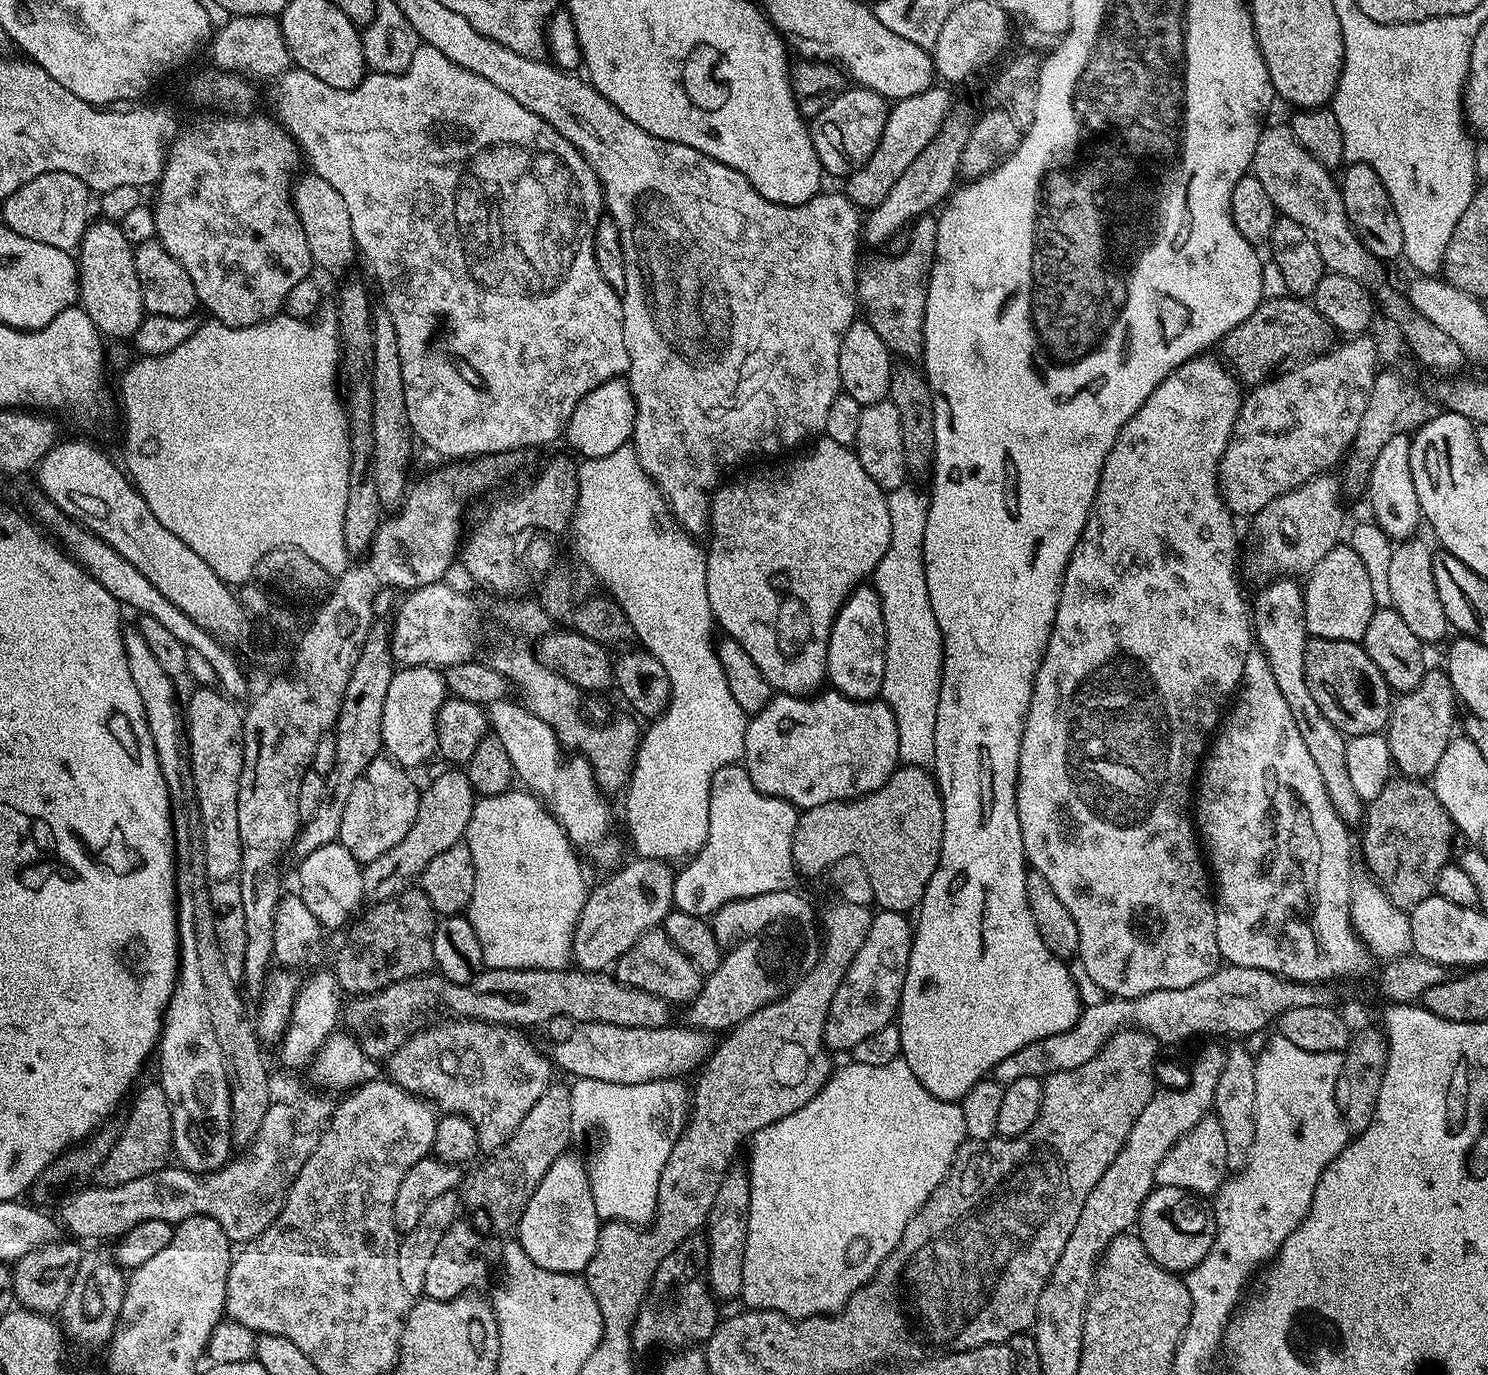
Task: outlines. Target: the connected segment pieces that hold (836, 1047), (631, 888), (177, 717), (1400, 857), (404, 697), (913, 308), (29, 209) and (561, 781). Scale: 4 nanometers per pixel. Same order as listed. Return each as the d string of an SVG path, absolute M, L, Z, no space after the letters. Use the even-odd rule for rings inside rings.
M877 911L873 915L870 922L870 934L866 934L866 942L862 942L862 950L858 950L858 954L854 954L854 962L850 962L850 966L846 970L846 974L842 978L842 982L838 986L838 990L834 994L834 998L830 1002L830 1010L828 1017L824 1023L824 1044L833 1053L844 1052L844 1054L851 1053L854 1046L858 1046L858 1042L863 1042L869 1034L875 1034L876 1031L882 1030L882 1026L893 1023L897 1019L900 1011L900 999L902 998L902 986L906 982L906 966L910 962L910 950L912 949L912 934L914 931L913 921L908 921L909 917L903 912L886 912Z
M633 858L625 868L617 867L609 880L601 882L597 888L593 887L588 893L586 902L582 906L582 914L576 923L572 935L572 960L581 972L602 972L611 969L642 934L646 934L657 926L663 925L668 912L673 911L674 882L676 877L673 869L663 860Z
M125 627L123 634L130 675L134 678L134 686L138 686L138 694L142 694L142 706L146 710L146 722L154 738L154 750L158 754L160 769L169 789L176 790L180 784L180 758L182 762L182 708L176 705L177 685L162 670L161 663L154 658L150 646L135 627Z
M1393 778L1389 780L1388 785L1382 790L1382 794L1378 794L1378 798L1367 801L1366 811L1362 821L1362 829L1360 840L1358 836L1358 848L1364 851L1364 860L1368 863L1370 876L1372 880L1380 885L1385 892L1386 897L1398 908L1410 910L1414 906L1418 906L1418 902L1422 902L1428 896L1433 895L1436 891L1436 879L1438 878L1438 870L1442 870L1442 866L1446 866L1453 859L1452 856L1452 834L1454 835L1454 825L1451 818L1447 814L1447 810L1443 808L1442 802L1435 796L1433 789L1427 783L1421 782L1416 778Z
M420 664L416 668L401 667L393 671L382 718L383 751L401 768L413 770L437 755L436 720L445 699L444 674L439 667Z
M929 214L911 225L912 241L905 252L897 256L876 256L863 261L854 285L858 304L864 307L863 315L868 324L878 330L889 352L908 362L916 362L924 355L924 319L926 318L926 294L928 275L936 257L938 219Z
M47 172L26 182L26 186L14 190L14 194L3 200L2 222L14 230L14 234L22 234L22 238L34 238L34 242L46 242L46 246L58 246L72 252L79 249L80 240L90 223L88 196L90 189L81 180L74 178L74 174L61 176Z
M505 698L487 705L489 729L506 749L506 754L510 757L511 766L515 777L525 783L523 784L533 795L539 796L545 807L548 808L552 816L562 825L568 834L568 839L573 847L582 850L583 855L594 860L602 866L613 867L619 863L620 844L617 838L610 834L612 824L612 814L605 800L607 800L600 788L596 784L596 776L587 759L581 756L571 757L570 766L564 762L562 754L563 747L560 740L553 732L553 728L548 723L542 722L540 718L524 707L523 703L510 698Z

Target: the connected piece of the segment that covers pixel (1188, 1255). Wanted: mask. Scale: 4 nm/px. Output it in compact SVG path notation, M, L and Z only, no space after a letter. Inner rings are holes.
M1156 1186L1140 1207L1138 1235L1142 1246L1146 1246L1146 1254L1150 1254L1150 1258L1154 1258L1154 1262L1158 1262L1158 1266L1162 1266L1167 1272L1183 1274L1198 1266L1202 1258L1206 1258L1216 1237L1216 1217L1210 1211L1209 1205L1207 1208L1204 1204L1207 1203L1202 1202L1201 1197L1184 1192L1178 1186Z

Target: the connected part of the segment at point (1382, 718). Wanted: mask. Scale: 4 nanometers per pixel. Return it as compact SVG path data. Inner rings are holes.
M1309 639L1306 646L1306 686L1314 694L1314 702L1322 714L1334 722L1345 737L1383 733L1392 715L1394 693L1389 688L1382 670L1374 666L1374 658L1366 654L1363 643L1354 640Z

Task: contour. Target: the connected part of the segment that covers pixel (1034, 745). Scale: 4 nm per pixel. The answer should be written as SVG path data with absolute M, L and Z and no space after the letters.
M1201 354L1179 364L1165 380L1154 386L1150 398L1146 398L1126 426L1122 426L1104 463L1082 538L1078 546L1074 546L1074 554L1066 566L1050 642L1036 675L1018 754L1020 780L1016 784L1016 805L1024 859L1050 882L1062 906L1074 917L1074 926L1078 926L1078 958L1086 966L1087 973L1109 997L1124 996L1128 1000L1154 990L1182 990L1182 986L1194 986L1194 982L1210 978L1222 964L1210 872L1202 859L1194 827L1194 781L1202 757L1221 723L1222 713L1243 681L1246 658L1254 648L1254 629L1249 601L1244 601L1236 581L1234 514L1220 495L1220 459L1240 413L1242 384L1217 360L1212 354Z

